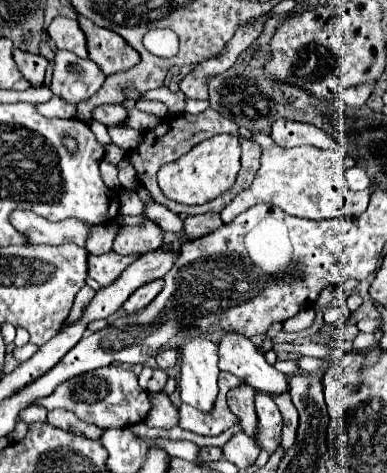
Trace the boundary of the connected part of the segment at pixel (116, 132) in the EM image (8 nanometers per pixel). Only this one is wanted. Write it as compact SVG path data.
M113 126L113 128L109 128L109 136L111 136L113 144L123 148L125 152L133 152L141 144L141 140L143 140L143 134L139 130L125 128L125 126Z

